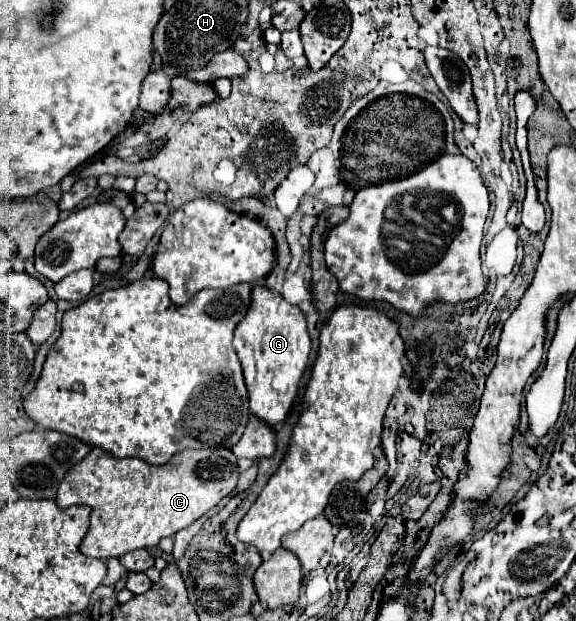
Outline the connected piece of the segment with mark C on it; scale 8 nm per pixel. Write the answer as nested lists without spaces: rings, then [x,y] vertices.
[[[92,448],[90,454],[72,466],[62,480],[62,486],[56,494],[58,508],[68,508],[72,504],[86,504],[92,508],[92,522],[86,538],[80,544],[80,552],[90,558],[118,558],[126,552],[138,548],[154,548],[160,538],[174,536],[178,530],[190,526],[196,518],[206,514],[216,506],[224,496],[236,488],[238,464],[236,456],[228,448],[200,448],[200,450],[182,450],[162,466],[150,466],[140,458],[114,458],[102,448]]]

